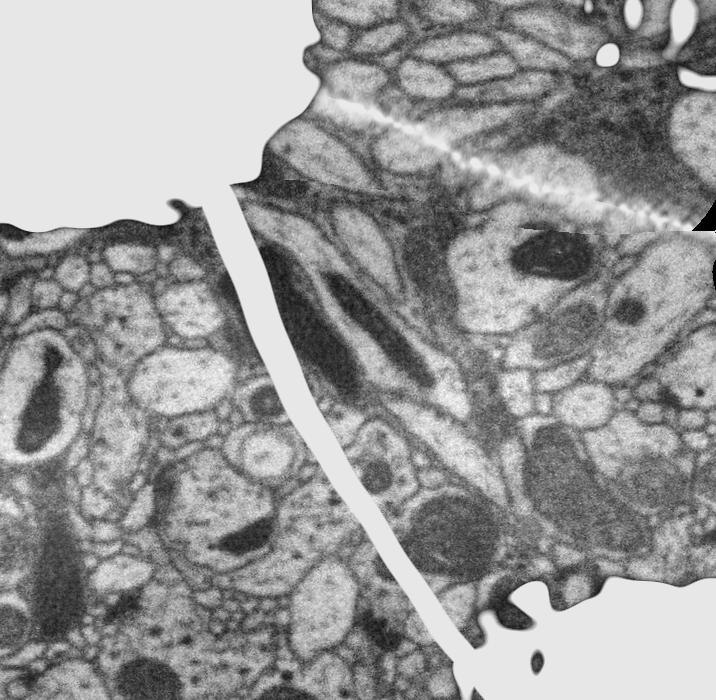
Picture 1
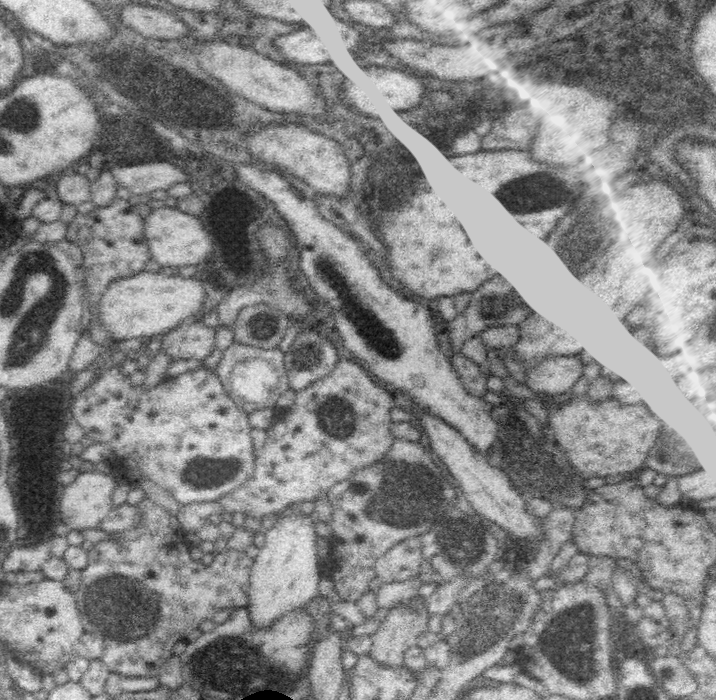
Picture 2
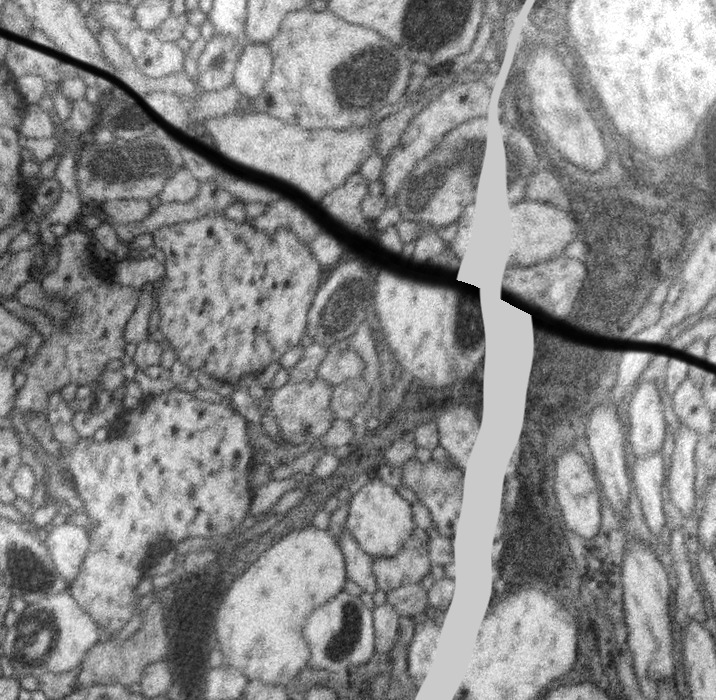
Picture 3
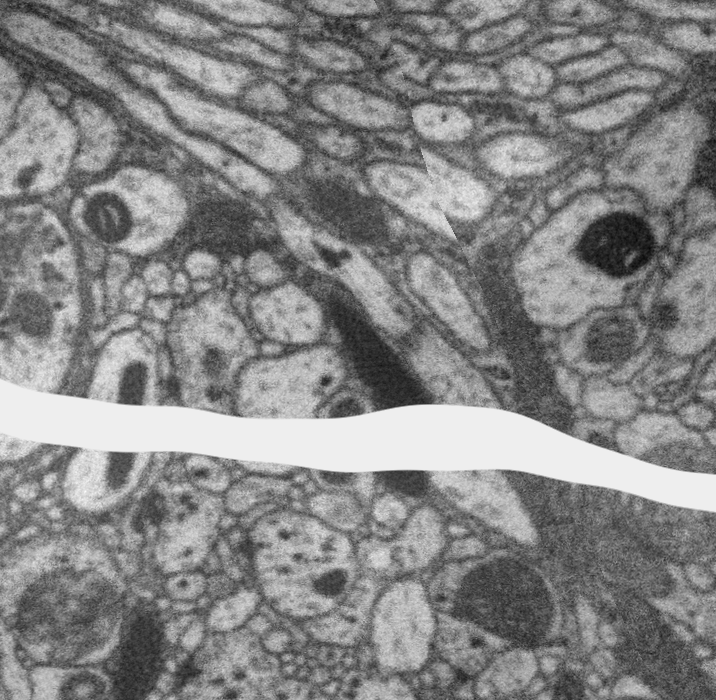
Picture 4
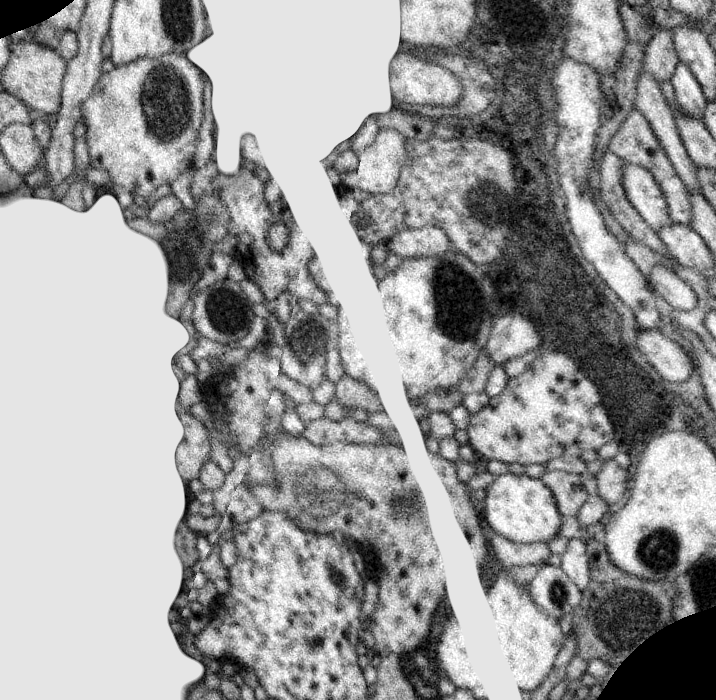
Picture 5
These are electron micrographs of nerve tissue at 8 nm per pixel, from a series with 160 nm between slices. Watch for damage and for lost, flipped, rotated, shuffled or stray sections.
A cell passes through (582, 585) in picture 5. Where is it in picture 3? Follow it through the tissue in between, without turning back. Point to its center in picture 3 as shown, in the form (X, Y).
(386, 621)

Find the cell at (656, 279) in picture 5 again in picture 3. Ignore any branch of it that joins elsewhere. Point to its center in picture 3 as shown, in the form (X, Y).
(647, 430)

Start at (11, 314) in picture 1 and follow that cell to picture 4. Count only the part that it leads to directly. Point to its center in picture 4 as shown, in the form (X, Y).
(119, 267)

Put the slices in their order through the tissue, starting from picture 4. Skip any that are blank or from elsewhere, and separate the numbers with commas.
4, 1, 2, 3, 5

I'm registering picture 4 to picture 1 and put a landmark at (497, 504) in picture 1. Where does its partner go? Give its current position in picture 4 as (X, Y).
(552, 576)

